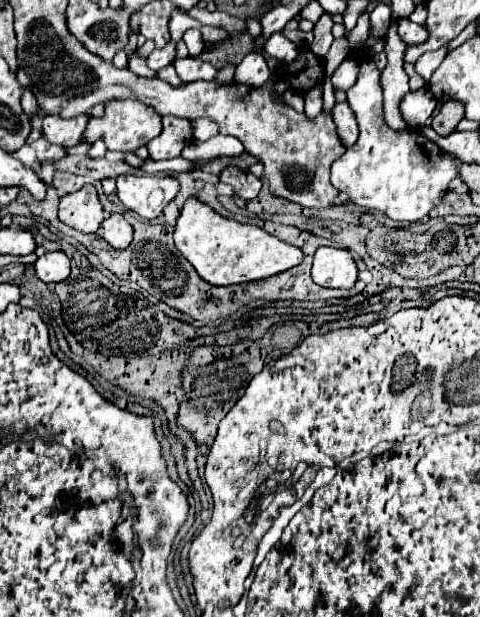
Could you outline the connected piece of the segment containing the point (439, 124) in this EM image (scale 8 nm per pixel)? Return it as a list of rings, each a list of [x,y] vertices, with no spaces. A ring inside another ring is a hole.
[[[447,101],[439,109],[439,113],[433,117],[431,127],[439,135],[451,135],[461,119],[463,119],[463,105],[459,101]]]

